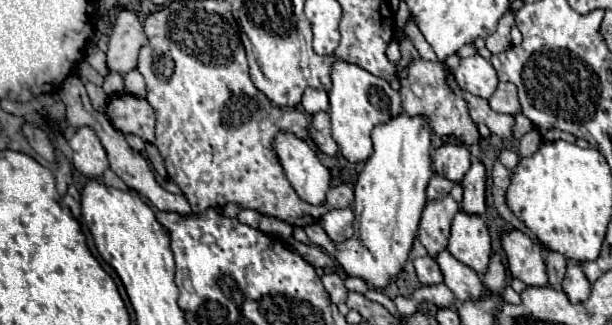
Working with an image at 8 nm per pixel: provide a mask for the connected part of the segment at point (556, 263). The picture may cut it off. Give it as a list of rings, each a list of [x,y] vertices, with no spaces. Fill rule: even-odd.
[[[544,250],[544,262],[546,262],[546,274],[548,274],[548,284],[552,288],[560,288],[562,284],[562,278],[566,274],[566,258],[558,252],[552,252],[552,250]]]

